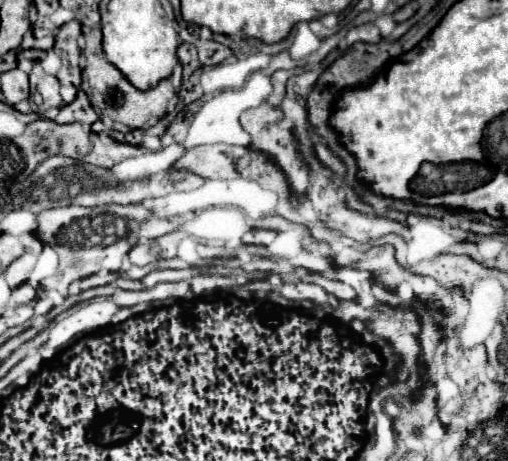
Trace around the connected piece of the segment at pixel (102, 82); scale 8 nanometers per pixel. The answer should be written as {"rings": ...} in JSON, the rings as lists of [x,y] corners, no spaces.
{"rings":[[[91,29],[85,33],[87,39],[87,47],[85,47],[85,57],[87,57],[87,65],[85,65],[85,75],[89,81],[89,89],[91,89],[91,99],[93,105],[107,117],[111,117],[115,123],[127,125],[131,129],[145,129],[153,123],[157,123],[165,113],[167,113],[167,103],[169,99],[175,95],[173,85],[169,83],[169,79],[163,79],[157,87],[149,89],[149,91],[139,91],[137,87],[133,87],[123,73],[111,65],[105,59],[105,53],[101,49],[101,33],[99,29]]]}

